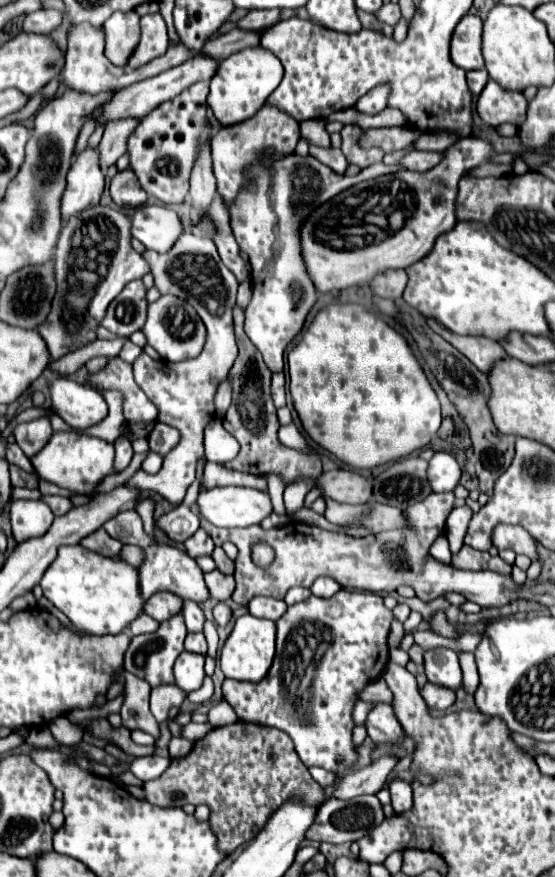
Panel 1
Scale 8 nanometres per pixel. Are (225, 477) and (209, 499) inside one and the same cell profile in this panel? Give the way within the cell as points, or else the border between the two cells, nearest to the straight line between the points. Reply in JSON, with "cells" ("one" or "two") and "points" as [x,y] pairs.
{"cells":"two","points":[[202,488],[209,490],[210,488],[224,486],[245,486],[248,488],[257,488],[258,490],[267,491]]}

